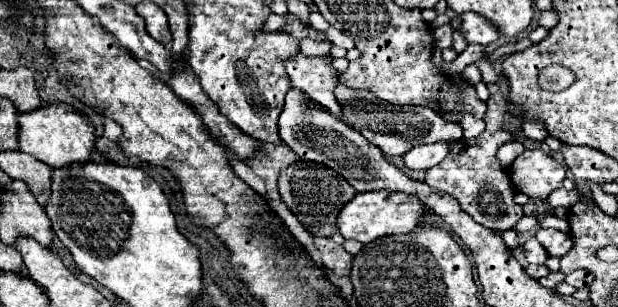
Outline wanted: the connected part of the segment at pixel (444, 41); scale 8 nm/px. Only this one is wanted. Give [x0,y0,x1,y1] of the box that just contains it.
[433,24,453,48]

